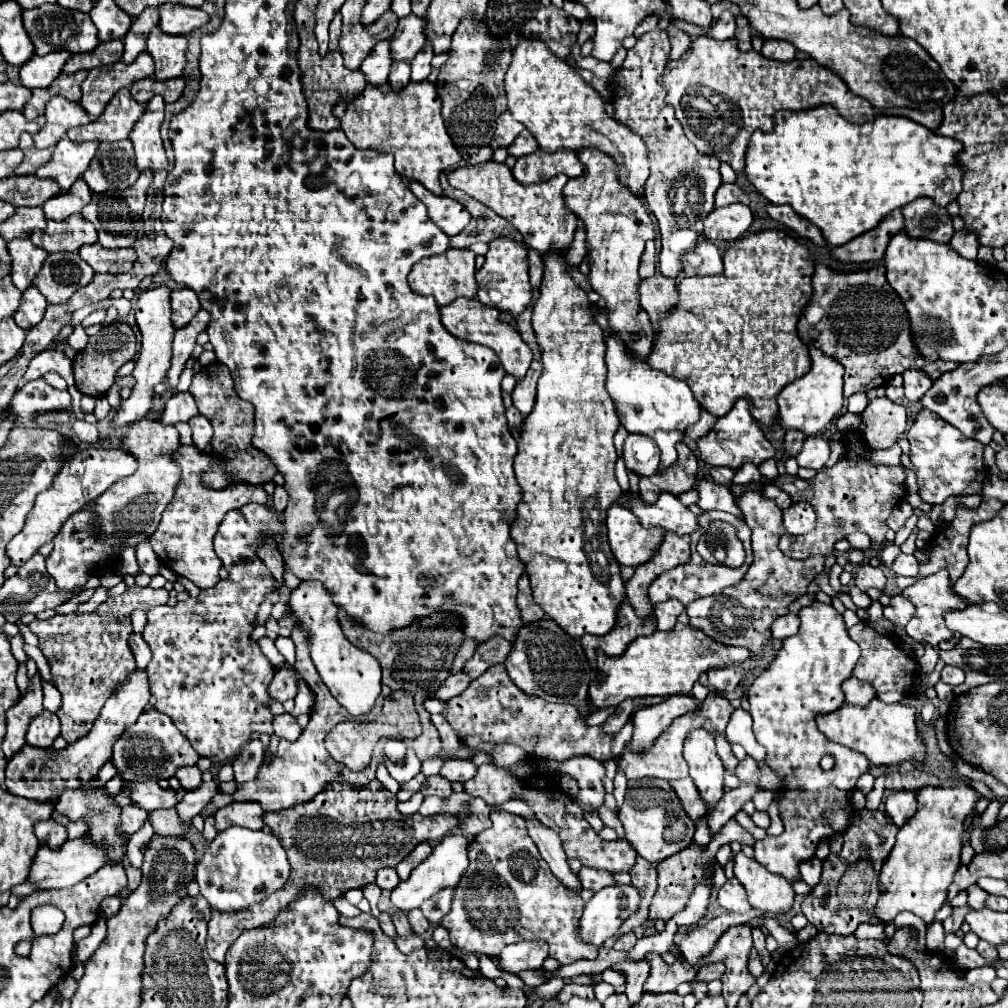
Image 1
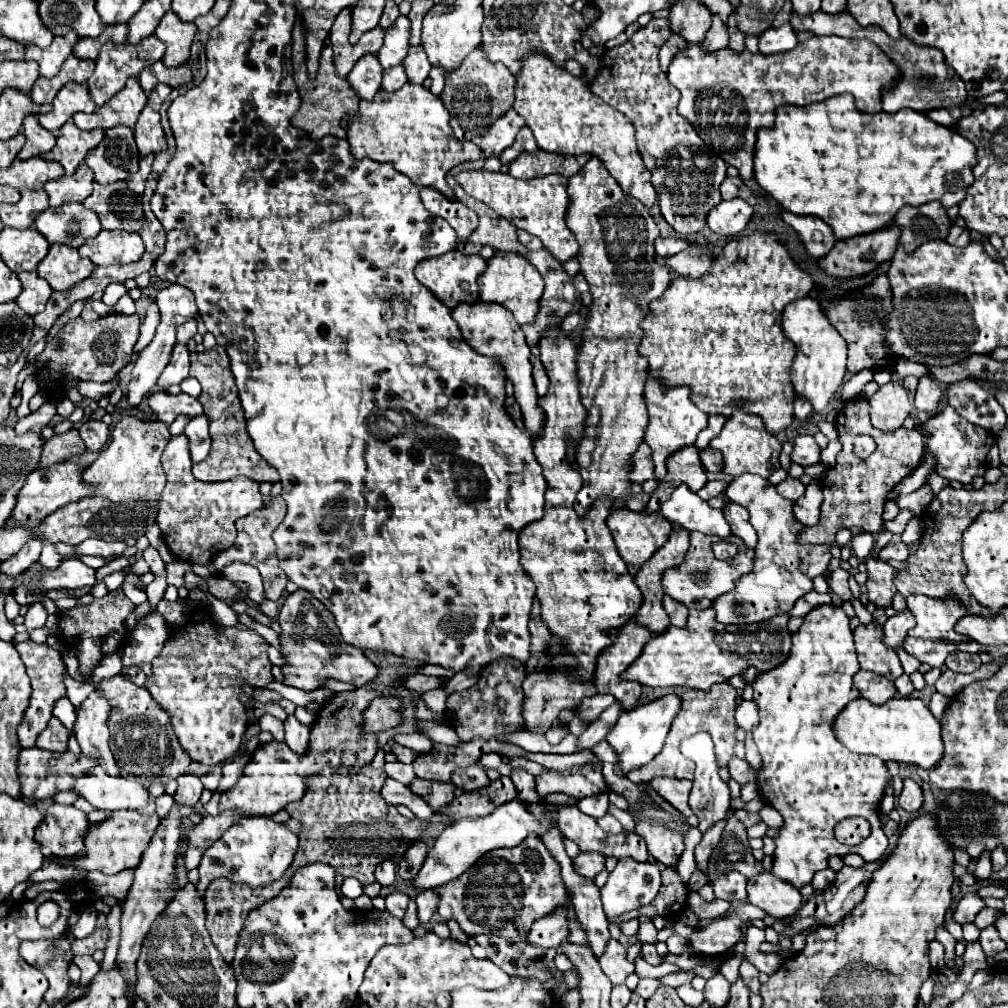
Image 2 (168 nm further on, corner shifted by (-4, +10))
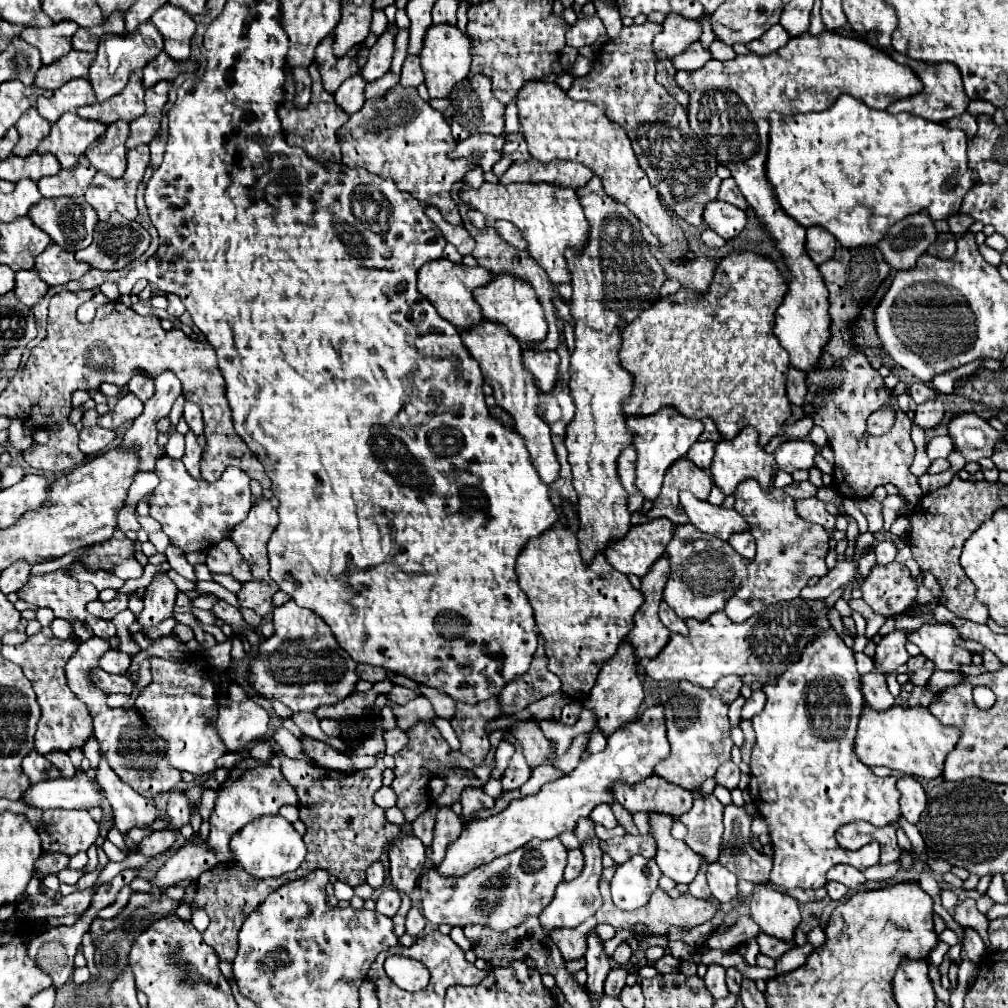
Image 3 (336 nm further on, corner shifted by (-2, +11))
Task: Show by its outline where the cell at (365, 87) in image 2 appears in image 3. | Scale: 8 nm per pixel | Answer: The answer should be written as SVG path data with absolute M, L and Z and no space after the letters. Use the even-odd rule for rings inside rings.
M360 75L350 77L348 81L344 81L340 85L340 89L336 91L336 95L334 95L336 105L340 109L344 109L344 113L348 113L348 115L360 111L364 101L366 101L364 99L364 85L366 85L366 81Z

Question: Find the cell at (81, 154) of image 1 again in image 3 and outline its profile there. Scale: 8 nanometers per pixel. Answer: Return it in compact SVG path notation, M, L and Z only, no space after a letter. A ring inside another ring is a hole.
M64 113L50 129L48 137L38 145L38 153L52 153L62 169L70 169L78 157L104 135L106 125L102 121L88 121L76 113Z

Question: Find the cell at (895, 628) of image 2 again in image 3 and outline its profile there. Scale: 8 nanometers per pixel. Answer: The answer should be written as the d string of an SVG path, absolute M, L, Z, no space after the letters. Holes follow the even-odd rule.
M894 631L886 637L882 637L882 641L876 645L876 655L874 655L874 665L880 673L890 675L908 661L910 655L904 649L906 639L908 637L904 631Z

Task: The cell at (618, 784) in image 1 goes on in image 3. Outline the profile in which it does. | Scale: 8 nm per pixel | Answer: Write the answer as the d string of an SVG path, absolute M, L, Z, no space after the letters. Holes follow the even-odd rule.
M594 729L590 735L588 735L588 747L586 747L586 751L588 753L598 753L598 751L602 751L606 747L606 737L598 731L598 729Z

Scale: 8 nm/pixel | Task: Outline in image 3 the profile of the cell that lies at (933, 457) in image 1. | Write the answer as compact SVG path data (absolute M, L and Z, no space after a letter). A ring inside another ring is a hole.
M966 413L950 421L950 437L954 439L956 451L960 451L966 461L978 461L982 457L992 457L996 443L1002 443L1006 433L992 429L988 421L978 415Z

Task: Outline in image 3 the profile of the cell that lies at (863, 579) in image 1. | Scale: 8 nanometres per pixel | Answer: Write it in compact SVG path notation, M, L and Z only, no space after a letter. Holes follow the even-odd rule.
M902 563L874 565L868 579L862 583L862 599L874 613L892 617L908 611L916 603L916 589L924 573L914 579Z

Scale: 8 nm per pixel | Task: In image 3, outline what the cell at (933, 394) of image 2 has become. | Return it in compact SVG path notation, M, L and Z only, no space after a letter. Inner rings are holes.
M936 397L934 401L918 405L916 415L914 415L914 423L918 427L922 427L924 431L928 431L928 429L934 429L942 421L942 417L944 417L944 405L942 405L940 397Z

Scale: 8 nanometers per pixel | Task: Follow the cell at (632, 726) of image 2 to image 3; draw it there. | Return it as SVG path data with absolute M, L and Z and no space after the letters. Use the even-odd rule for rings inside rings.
M654 705L644 711L642 719L628 723L624 729L618 729L612 737L608 737L608 745L602 753L580 759L580 765L572 773L544 785L536 795L512 801L512 805L498 815L468 823L460 835L460 841L454 841L448 847L438 871L444 875L464 875L478 865L490 863L492 859L526 845L534 837L552 839L564 831L574 831L578 819L588 817L596 805L614 803L614 783L636 785L652 777L658 761L668 755L670 745L664 729L664 705Z

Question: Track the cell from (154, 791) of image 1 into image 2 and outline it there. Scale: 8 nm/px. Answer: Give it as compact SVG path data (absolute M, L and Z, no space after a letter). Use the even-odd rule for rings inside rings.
M96 766L86 778L78 778L78 786L74 786L74 790L78 790L94 808L104 810L142 810L150 804L150 792L146 786L128 778L108 776L102 766Z

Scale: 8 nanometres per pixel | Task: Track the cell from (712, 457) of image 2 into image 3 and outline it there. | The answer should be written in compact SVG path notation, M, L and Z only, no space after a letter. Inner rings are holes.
M698 441L696 445L692 445L692 453L688 453L686 459L692 461L696 467L708 471L714 457L714 447L716 447L714 441Z

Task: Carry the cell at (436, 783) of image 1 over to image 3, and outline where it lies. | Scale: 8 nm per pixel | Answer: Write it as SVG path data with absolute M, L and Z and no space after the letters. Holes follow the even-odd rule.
M450 807L438 809L436 827L434 827L434 841L432 841L432 865L434 867L442 863L444 855L446 855L446 847L460 837L462 829L464 829L462 819L456 817Z

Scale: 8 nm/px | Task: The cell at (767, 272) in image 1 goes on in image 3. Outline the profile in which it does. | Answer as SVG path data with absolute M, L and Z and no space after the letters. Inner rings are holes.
M744 251L730 253L718 263L706 295L700 297L690 289L680 289L678 293L652 303L648 311L642 311L640 317L622 329L622 347L618 357L620 365L624 365L634 379L632 395L622 403L624 415L646 417L656 413L660 407L674 407L688 419L710 417L724 441L730 441L740 433L740 429L752 425L760 435L760 447L766 447L792 415L784 385L790 359L772 333L774 311L780 307L786 289L786 281L770 259Z

